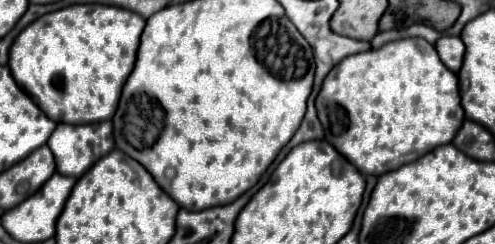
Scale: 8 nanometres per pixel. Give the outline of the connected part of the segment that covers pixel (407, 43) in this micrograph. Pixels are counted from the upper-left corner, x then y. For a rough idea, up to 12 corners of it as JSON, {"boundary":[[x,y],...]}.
{"boundary":[[422,38],[340,60],[316,110],[374,176],[452,142],[458,76]]}

